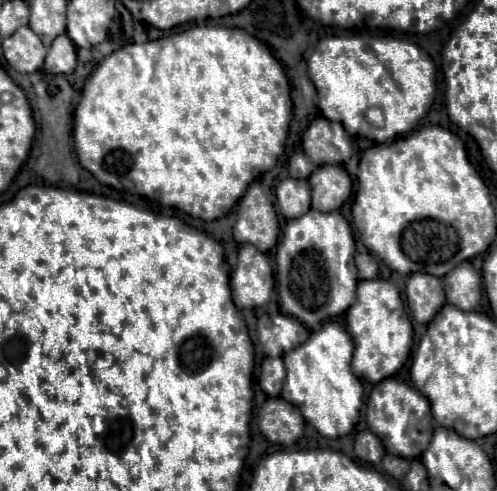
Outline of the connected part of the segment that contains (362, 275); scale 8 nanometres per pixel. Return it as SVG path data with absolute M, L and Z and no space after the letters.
M357 254L355 264L359 270L359 279L368 280L379 276L379 264L371 254Z

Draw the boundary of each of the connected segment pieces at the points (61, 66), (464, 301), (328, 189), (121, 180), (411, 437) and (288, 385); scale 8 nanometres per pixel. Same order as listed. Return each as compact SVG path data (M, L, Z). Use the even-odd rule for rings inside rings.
M61 34L49 46L49 52L45 58L45 70L49 74L71 74L75 70L75 64L77 64L75 44L67 38L67 34Z
M461 262L451 274L443 276L443 288L449 304L459 310L475 310L481 300L481 274L471 262Z
M319 166L309 176L311 206L319 212L339 210L351 194L351 178L343 166Z
M196 25L183 32L171 34L167 38L153 40L153 42L127 44L115 50L113 54L109 54L107 58L103 58L93 70L93 74L87 78L83 92L81 92L81 100L75 108L73 144L75 144L75 154L79 158L79 164L87 168L101 184L107 184L121 192L129 190L149 200L157 200L163 206L183 210L193 218L211 222L211 220L225 216L235 206L235 202L243 196L247 186L253 180L257 180L263 172L275 166L275 160L283 154L283 146L285 146L287 132L289 132L289 120L291 120L289 80L283 72L282 64L274 57L270 47L265 42L259 42L259 39L247 34L241 28Z
M387 378L371 390L367 400L367 424L373 434L381 438L389 454L403 458L419 458L433 434L433 418L429 412L427 398L423 398L423 394L419 394L409 384L395 378Z
M329 320L321 326L319 332L313 332L307 342L283 354L287 378L281 390L281 398L297 406L303 418L313 424L325 438L345 436L359 422L364 391L359 378L351 370L353 348L355 346L347 330L339 322Z

